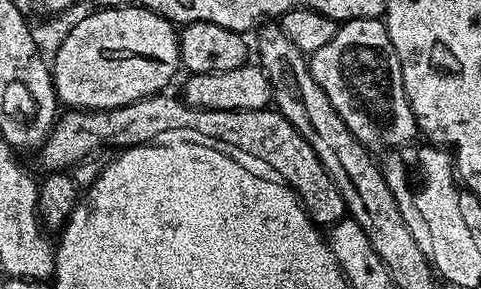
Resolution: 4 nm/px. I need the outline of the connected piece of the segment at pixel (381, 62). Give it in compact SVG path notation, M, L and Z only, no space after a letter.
M382 18L346 20L336 30L329 45L321 45L321 49L310 52L309 62L317 85L325 89L325 97L329 97L333 109L337 109L345 121L349 133L353 133L353 137L357 137L357 141L361 141L361 145L365 145L368 151L380 153L379 151L386 152L388 149L403 149L417 135L415 118L405 97L405 85L401 81L397 49L393 49L393 41L389 41L387 24Z

